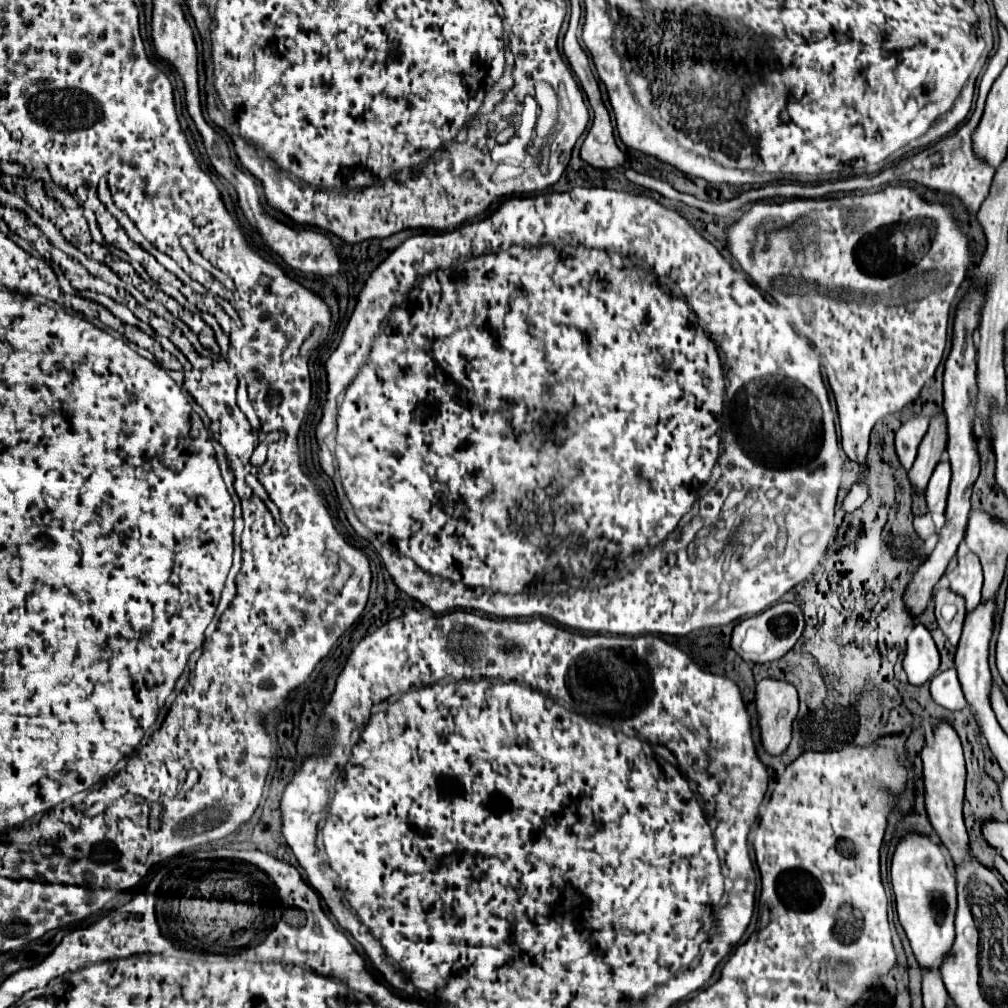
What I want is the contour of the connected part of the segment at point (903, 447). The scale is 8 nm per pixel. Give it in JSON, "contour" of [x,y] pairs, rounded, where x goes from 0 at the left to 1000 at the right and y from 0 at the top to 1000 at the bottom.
{"contour":[[[908,413],[908,415],[900,417],[890,427],[890,431],[888,431],[888,442],[890,442],[892,458],[896,460],[898,466],[902,466],[906,462],[908,452],[910,452],[910,444],[912,444],[912,438],[920,431],[920,423],[922,423],[922,415]]]}

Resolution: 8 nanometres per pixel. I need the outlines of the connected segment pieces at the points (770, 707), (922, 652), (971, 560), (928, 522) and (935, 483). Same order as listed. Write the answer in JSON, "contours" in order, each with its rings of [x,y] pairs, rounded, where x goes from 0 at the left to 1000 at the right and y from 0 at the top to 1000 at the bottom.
{"contours":[[[[755,675],[749,685],[753,732],[761,748],[773,750],[785,736],[785,718],[793,704],[791,685],[777,675]]],[[[908,619],[906,627],[900,633],[900,647],[896,655],[896,663],[902,671],[902,677],[906,681],[918,679],[928,671],[928,667],[932,665],[932,659],[934,659],[932,645],[922,625],[916,619]]],[[[953,542],[947,554],[947,562],[939,565],[939,573],[943,577],[943,585],[957,593],[959,607],[963,607],[973,597],[975,567],[971,554],[963,546]]],[[[924,510],[910,512],[908,518],[906,518],[906,522],[908,522],[908,528],[910,528],[910,532],[912,532],[914,536],[920,536],[924,530],[930,528],[930,526],[928,526],[928,520],[926,520],[926,516],[924,516]]],[[[939,456],[932,458],[922,482],[920,482],[920,502],[922,508],[928,512],[936,512],[938,504],[939,504],[939,490],[941,490],[941,478],[943,478],[943,462]]]]}

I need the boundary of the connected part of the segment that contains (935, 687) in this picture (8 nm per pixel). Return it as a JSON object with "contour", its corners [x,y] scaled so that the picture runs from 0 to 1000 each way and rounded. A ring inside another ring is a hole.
{"contour":[[[945,663],[932,667],[924,675],[924,690],[938,704],[955,704],[959,700],[959,694],[955,690],[949,667]]]}

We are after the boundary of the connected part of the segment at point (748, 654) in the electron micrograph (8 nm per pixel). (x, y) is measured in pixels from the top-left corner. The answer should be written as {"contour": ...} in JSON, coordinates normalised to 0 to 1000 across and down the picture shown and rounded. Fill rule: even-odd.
{"contour":[[[773,597],[755,609],[749,609],[741,615],[735,615],[727,623],[725,643],[739,657],[747,657],[747,659],[769,657],[769,655],[777,653],[789,641],[789,637],[793,635],[793,631],[797,627],[797,621],[799,621],[799,617],[797,617],[795,603],[791,599],[785,599],[785,597]]]}

